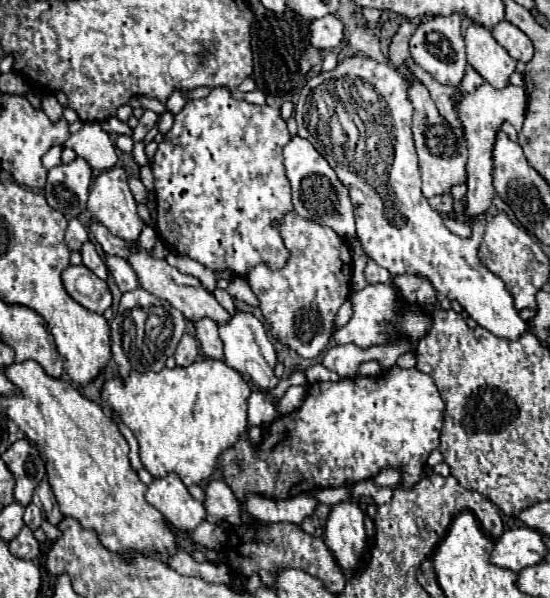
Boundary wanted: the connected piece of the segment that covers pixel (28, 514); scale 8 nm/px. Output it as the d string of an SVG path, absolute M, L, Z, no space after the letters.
M28 504L26 506L26 512L24 512L24 524L32 530L38 530L40 524L42 524L42 510L36 506L36 504Z

